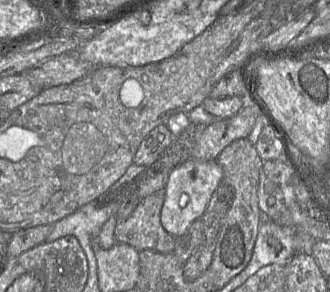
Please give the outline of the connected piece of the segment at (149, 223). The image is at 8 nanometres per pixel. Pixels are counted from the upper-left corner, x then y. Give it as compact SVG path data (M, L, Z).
M165 189L142 199L125 221L118 222L115 229L116 241L138 251L173 253L176 238L163 228L160 219L164 199Z

